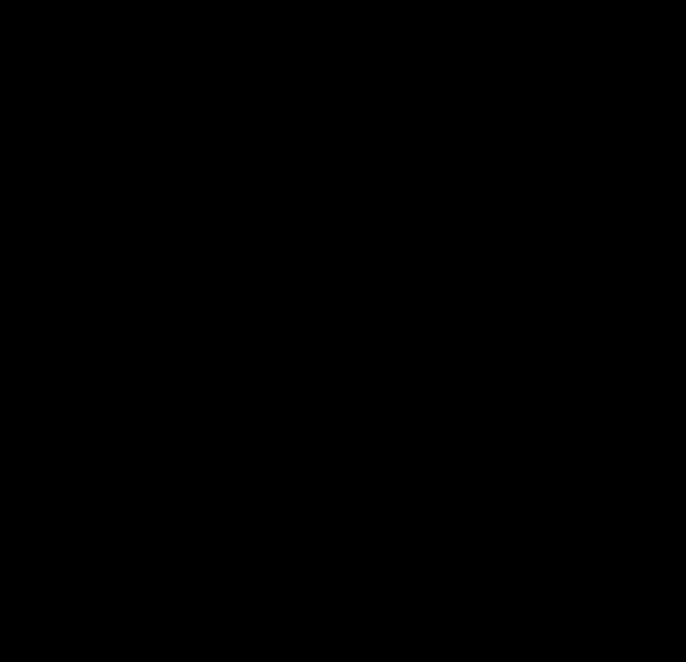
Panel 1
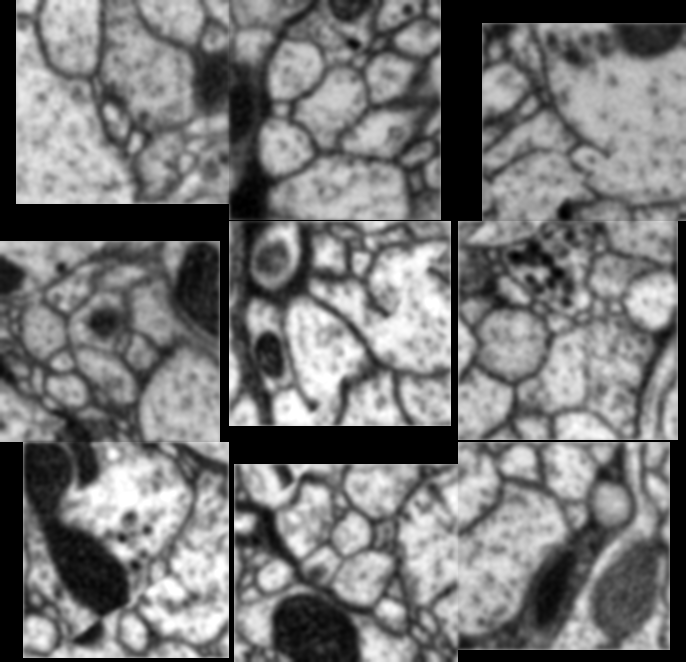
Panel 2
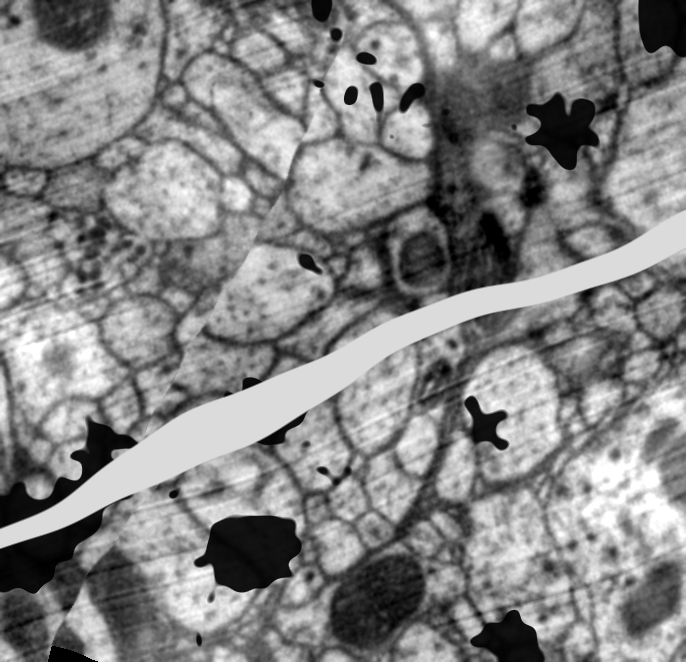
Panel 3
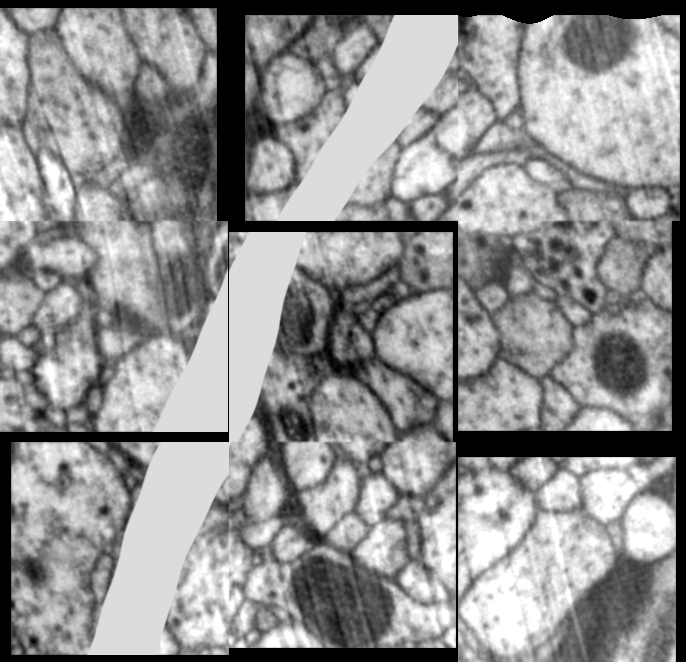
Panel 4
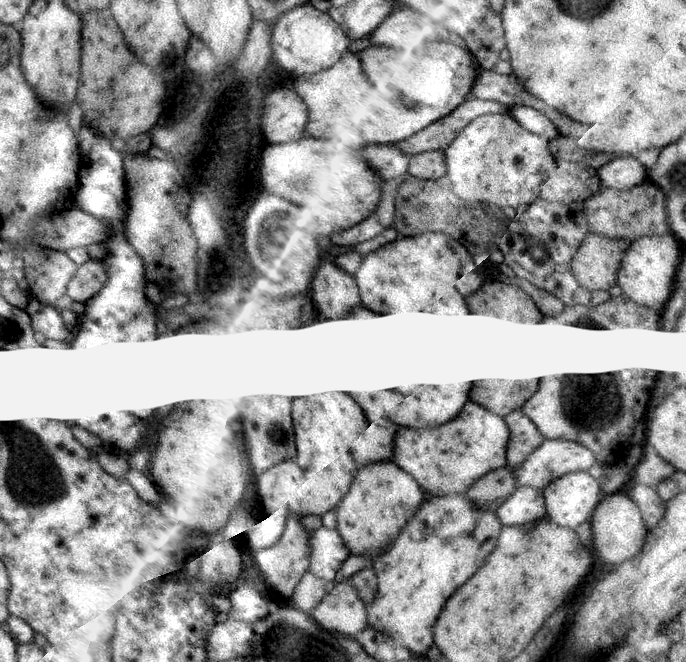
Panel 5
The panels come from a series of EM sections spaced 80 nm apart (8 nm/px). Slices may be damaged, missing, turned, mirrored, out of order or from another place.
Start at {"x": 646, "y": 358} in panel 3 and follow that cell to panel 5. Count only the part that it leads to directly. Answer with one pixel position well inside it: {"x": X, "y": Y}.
{"x": 46, "y": 321}

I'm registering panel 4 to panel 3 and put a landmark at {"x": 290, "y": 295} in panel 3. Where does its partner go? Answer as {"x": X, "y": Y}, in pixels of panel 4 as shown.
{"x": 421, "y": 347}

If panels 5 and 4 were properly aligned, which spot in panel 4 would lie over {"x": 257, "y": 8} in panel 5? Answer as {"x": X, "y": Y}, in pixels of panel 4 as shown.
{"x": 212, "y": 48}

